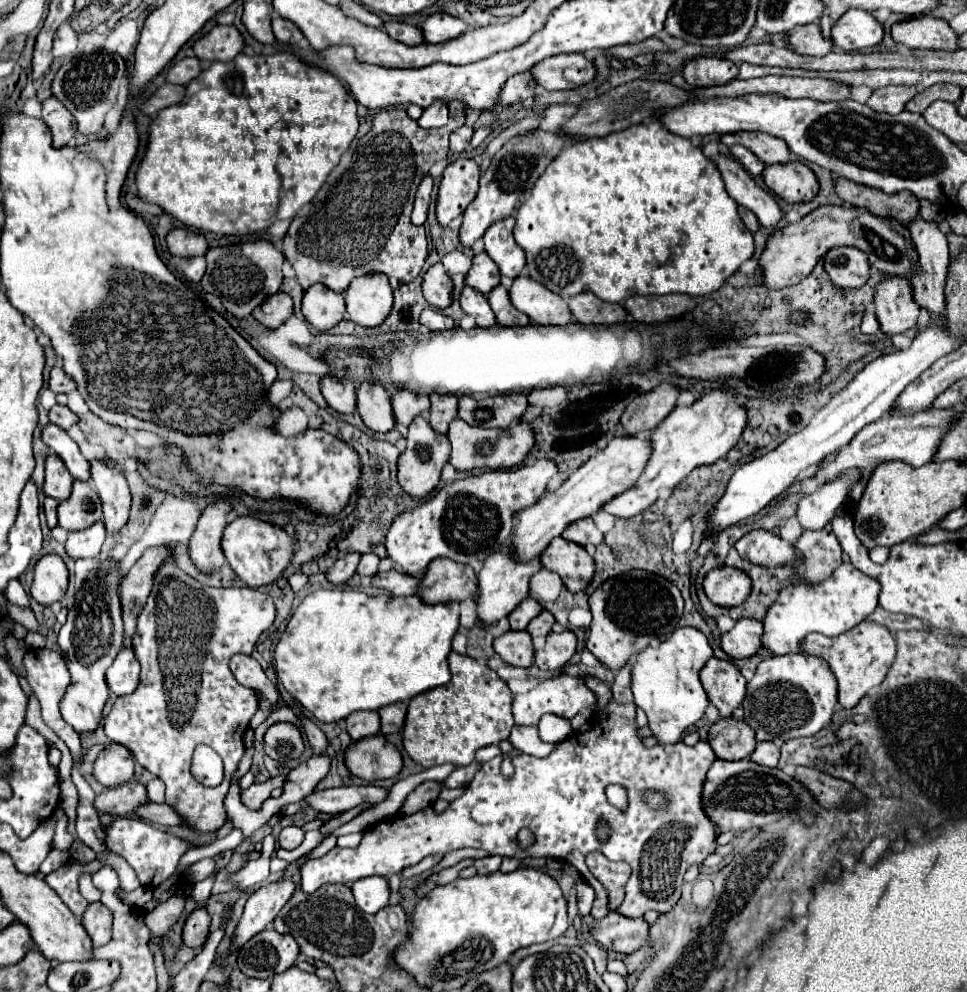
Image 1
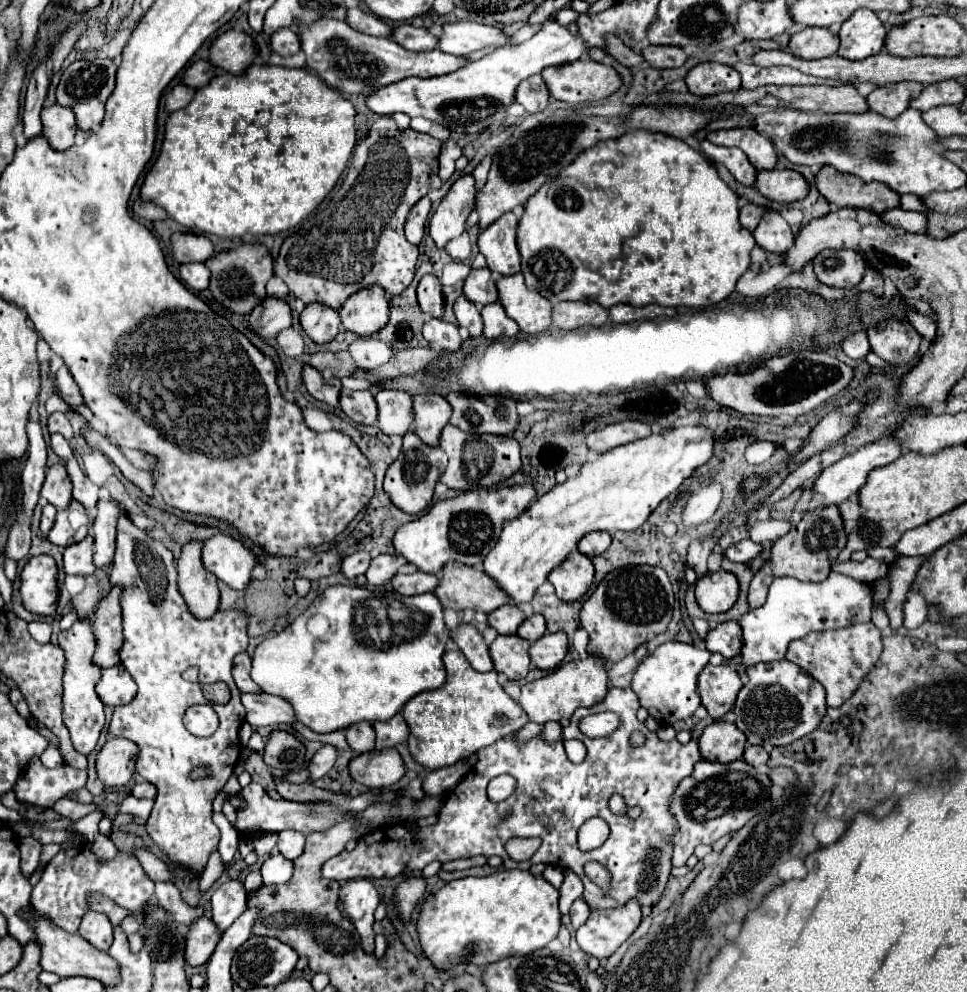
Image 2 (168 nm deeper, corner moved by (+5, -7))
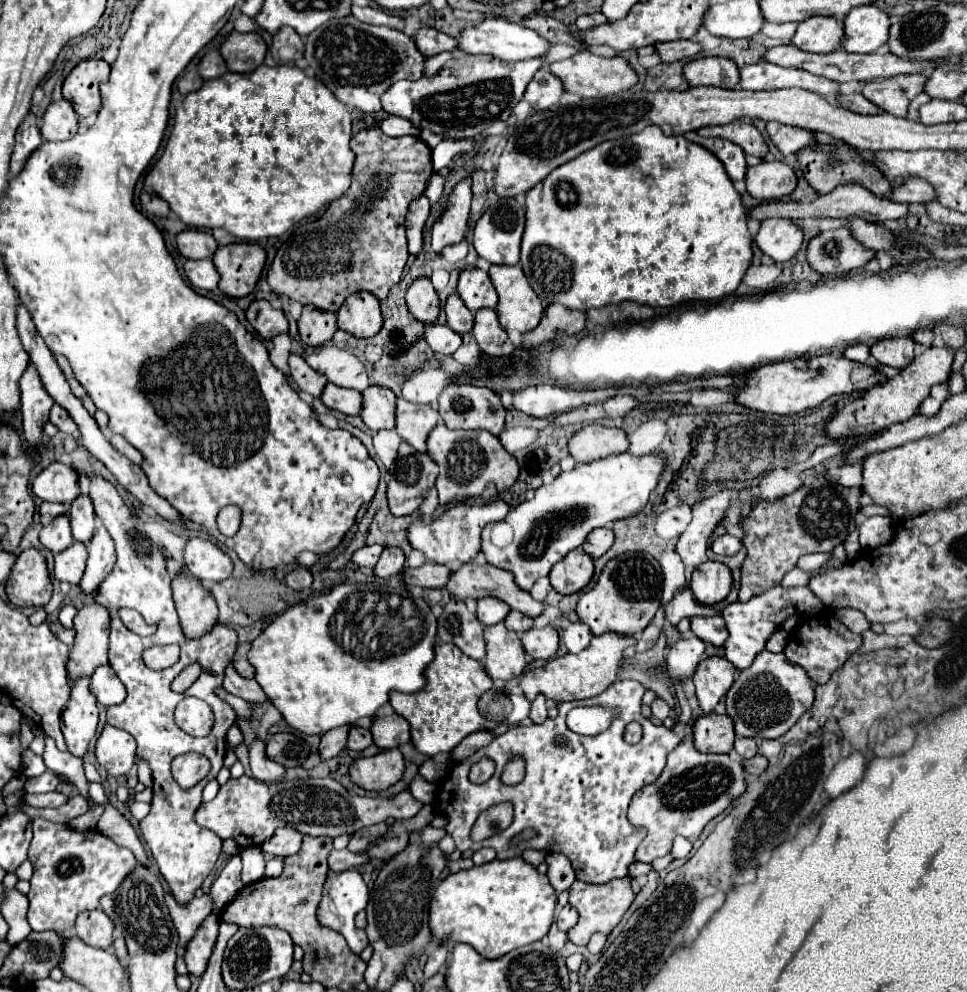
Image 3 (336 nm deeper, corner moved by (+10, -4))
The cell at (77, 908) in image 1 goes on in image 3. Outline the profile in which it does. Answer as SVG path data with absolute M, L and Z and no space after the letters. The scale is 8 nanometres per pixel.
M43 818L33 820L29 860L35 866L31 890L27 894L29 924L35 932L53 930L65 936L73 932L73 924L79 912L99 908L99 898L113 894L137 868L133 852L129 848L117 846L101 832L75 832L69 826L53 824Z

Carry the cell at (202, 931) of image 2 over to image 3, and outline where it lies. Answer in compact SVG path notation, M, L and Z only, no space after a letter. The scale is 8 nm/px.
M209 914L203 920L203 924L197 928L195 936L189 940L183 956L189 974L201 976L205 972L213 944L217 940L217 928L219 928L219 918L215 914Z

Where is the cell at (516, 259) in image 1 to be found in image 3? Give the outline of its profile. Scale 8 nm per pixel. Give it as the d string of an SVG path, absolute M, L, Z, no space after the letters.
M499 200L497 204L489 206L483 216L477 220L473 246L481 258L489 264L517 264L519 262L519 244L525 226L525 210L515 200Z

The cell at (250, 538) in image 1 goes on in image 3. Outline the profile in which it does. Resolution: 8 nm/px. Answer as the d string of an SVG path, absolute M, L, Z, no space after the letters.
M191 538L185 546L185 568L199 580L223 582L233 574L231 558L213 542Z

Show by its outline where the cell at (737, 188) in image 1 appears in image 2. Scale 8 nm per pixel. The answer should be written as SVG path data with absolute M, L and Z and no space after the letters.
M774 211L762 217L760 225L754 231L754 239L762 249L778 255L786 253L794 245L794 233L790 225L780 217L780 213Z

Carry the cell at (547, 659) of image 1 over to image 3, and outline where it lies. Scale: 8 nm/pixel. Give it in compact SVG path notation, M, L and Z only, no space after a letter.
M553 626L545 628L531 628L529 632L521 634L523 648L525 652L535 658L535 660L549 660L555 656L557 646L559 646L559 634Z

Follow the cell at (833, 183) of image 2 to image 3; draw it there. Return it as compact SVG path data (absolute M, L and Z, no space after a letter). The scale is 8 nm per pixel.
M823 144L809 146L809 148L803 148L801 152L797 152L797 160L801 164L805 180L819 194L829 194L841 184L859 184L859 186L867 188L869 192L873 192L875 196L881 196L881 198L891 194L889 180L873 164L865 162L857 152L853 152L853 148L847 144L841 144L841 146L823 146Z

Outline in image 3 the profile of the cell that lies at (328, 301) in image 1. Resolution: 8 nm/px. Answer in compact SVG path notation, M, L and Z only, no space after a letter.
M303 306L303 312L297 320L301 340L309 346L323 346L329 342L337 330L337 318L333 312L325 312L319 308Z

